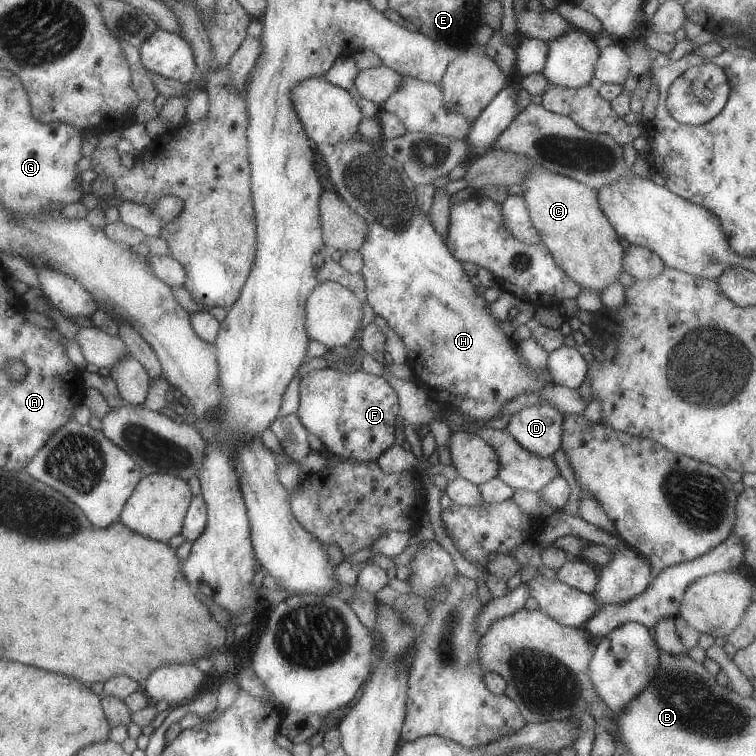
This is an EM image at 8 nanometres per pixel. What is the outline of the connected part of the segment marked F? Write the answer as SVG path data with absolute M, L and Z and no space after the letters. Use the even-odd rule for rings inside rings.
M331 367L316 369L303 378L298 414L336 456L354 462L377 461L396 440L396 418L401 414L396 393L384 376L364 371L344 374Z

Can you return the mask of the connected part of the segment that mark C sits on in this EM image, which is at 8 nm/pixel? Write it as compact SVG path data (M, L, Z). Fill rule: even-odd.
M543 166L528 170L524 182L524 202L530 210L532 226L540 232L542 244L548 247L556 264L568 278L576 281L580 288L588 288L602 294L602 290L618 282L624 272L626 254L620 236L599 207L596 189L580 184L576 180L554 174Z

